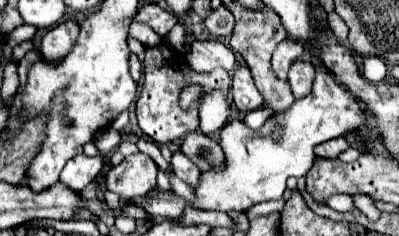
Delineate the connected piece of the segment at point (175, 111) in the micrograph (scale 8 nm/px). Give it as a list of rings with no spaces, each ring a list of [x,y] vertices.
[[[160,41],[154,47],[146,47],[146,57],[144,57],[144,85],[140,91],[140,97],[136,101],[136,117],[140,129],[152,137],[156,143],[168,143],[182,139],[184,135],[192,133],[198,129],[198,105],[192,105],[190,109],[182,109],[178,105],[180,93],[188,85],[200,85],[202,91],[212,91],[220,89],[228,93],[230,89],[230,77],[224,69],[216,69],[210,73],[196,73],[192,67],[188,67],[186,59],[182,53],[172,51],[168,43]]]

